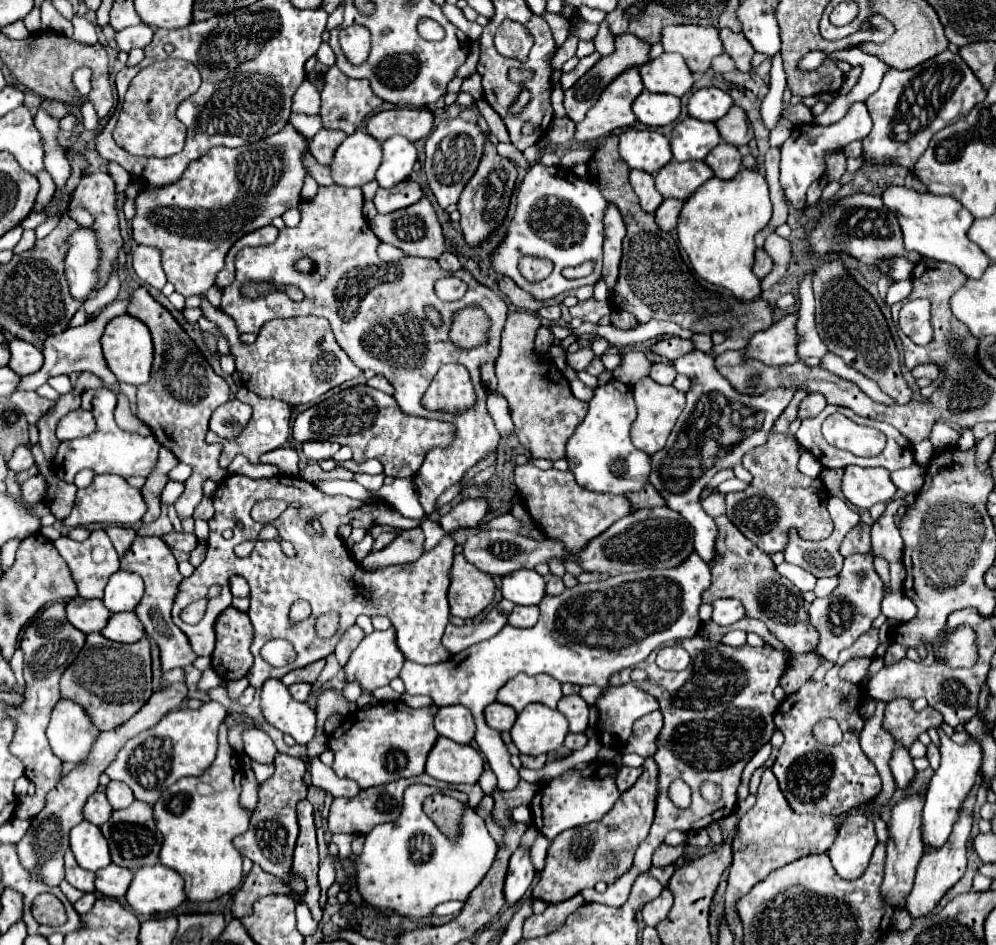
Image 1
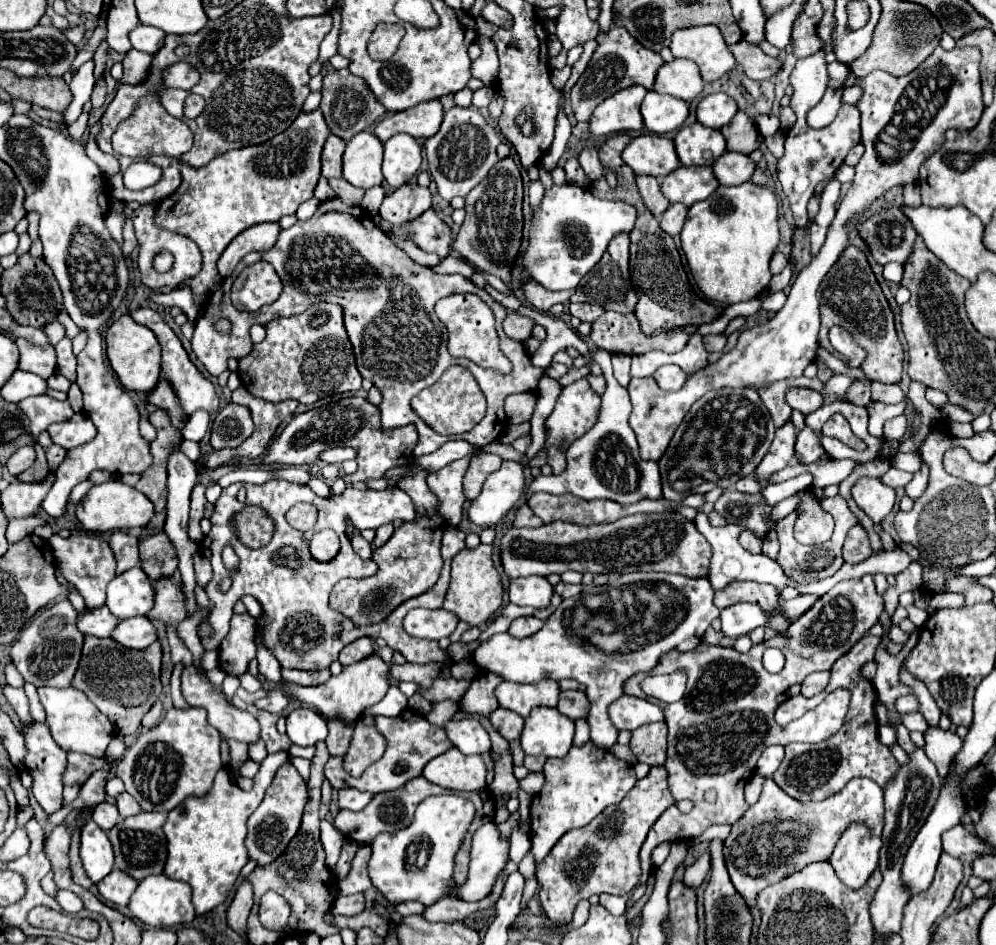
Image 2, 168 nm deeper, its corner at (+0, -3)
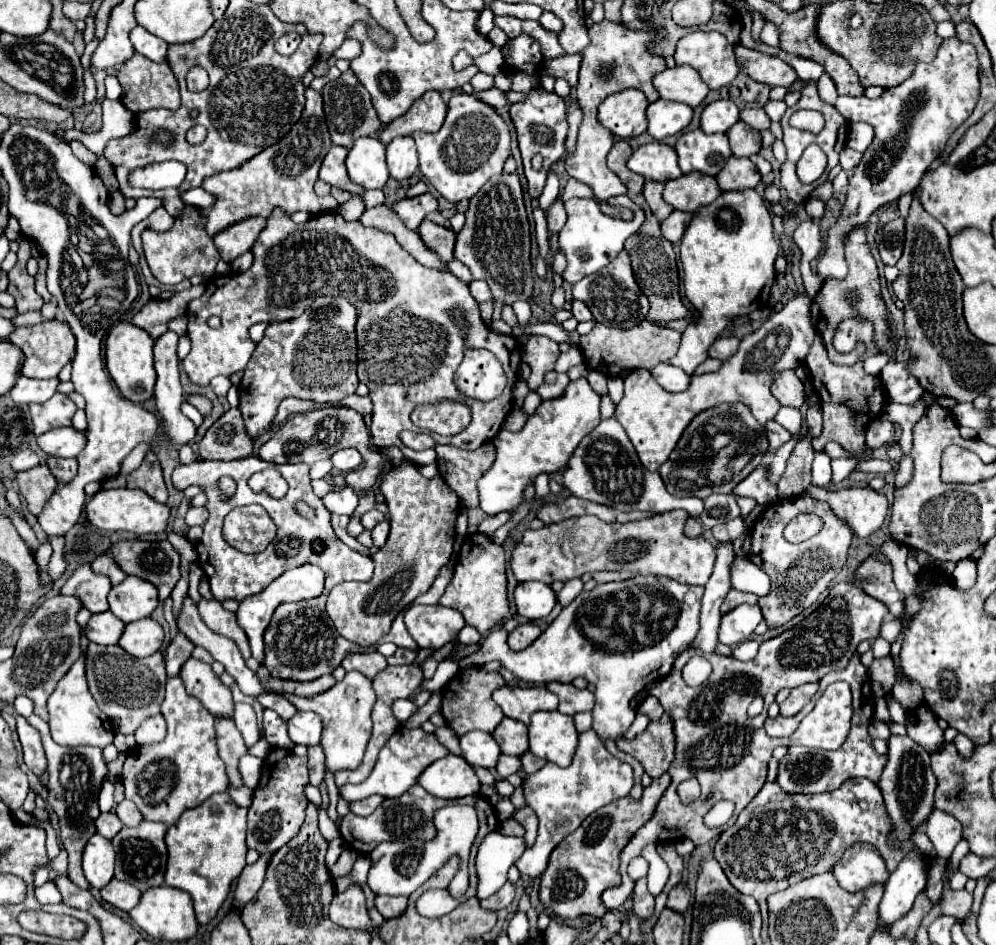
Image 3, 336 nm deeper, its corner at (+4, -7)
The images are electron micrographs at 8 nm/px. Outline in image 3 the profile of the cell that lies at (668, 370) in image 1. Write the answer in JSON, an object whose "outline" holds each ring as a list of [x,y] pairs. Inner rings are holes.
{"outline":[[[658,364],[652,376],[668,392],[684,392],[690,386],[690,376],[672,364]]]}

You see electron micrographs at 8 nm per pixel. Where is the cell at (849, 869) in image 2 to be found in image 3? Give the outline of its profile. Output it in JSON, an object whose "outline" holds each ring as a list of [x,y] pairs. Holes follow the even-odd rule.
{"outline":[[[872,844],[850,846],[832,872],[838,884],[848,892],[858,892],[872,884],[886,884],[890,876],[884,858]]]}

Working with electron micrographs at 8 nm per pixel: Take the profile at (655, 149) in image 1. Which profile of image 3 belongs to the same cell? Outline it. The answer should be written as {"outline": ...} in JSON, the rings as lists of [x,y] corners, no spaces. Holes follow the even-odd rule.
{"outline":[[[662,142],[644,144],[638,150],[634,150],[628,160],[628,168],[656,182],[668,182],[682,176],[676,160],[676,150]]]}

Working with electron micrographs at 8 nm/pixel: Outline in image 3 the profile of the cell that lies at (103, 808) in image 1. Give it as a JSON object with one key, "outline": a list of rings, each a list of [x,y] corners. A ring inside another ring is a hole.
{"outline":[[[108,812],[108,814],[100,814],[98,816],[98,820],[96,820],[96,830],[104,836],[104,838],[108,838],[108,840],[112,840],[120,830],[122,830],[122,822],[120,822],[120,818],[114,814],[114,812]]]}

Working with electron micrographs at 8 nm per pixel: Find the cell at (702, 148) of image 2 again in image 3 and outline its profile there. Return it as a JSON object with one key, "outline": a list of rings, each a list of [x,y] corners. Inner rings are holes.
{"outline":[[[700,128],[686,132],[676,142],[678,164],[684,174],[702,172],[716,176],[732,156],[726,134],[704,134]]]}

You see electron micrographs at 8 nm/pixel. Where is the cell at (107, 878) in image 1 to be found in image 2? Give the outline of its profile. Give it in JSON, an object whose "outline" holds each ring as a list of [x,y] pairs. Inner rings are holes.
{"outline":[[[112,870],[96,886],[98,886],[98,892],[104,900],[108,900],[116,906],[126,906],[132,892],[138,886],[138,882],[132,876],[126,876],[126,872],[122,872],[122,870]]]}

